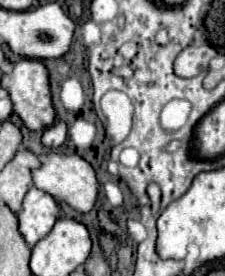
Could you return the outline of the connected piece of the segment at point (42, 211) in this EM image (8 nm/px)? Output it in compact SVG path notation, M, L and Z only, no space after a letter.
M32 187L26 197L22 211L18 213L18 229L28 247L34 247L42 237L46 237L56 223L58 205L52 195Z

